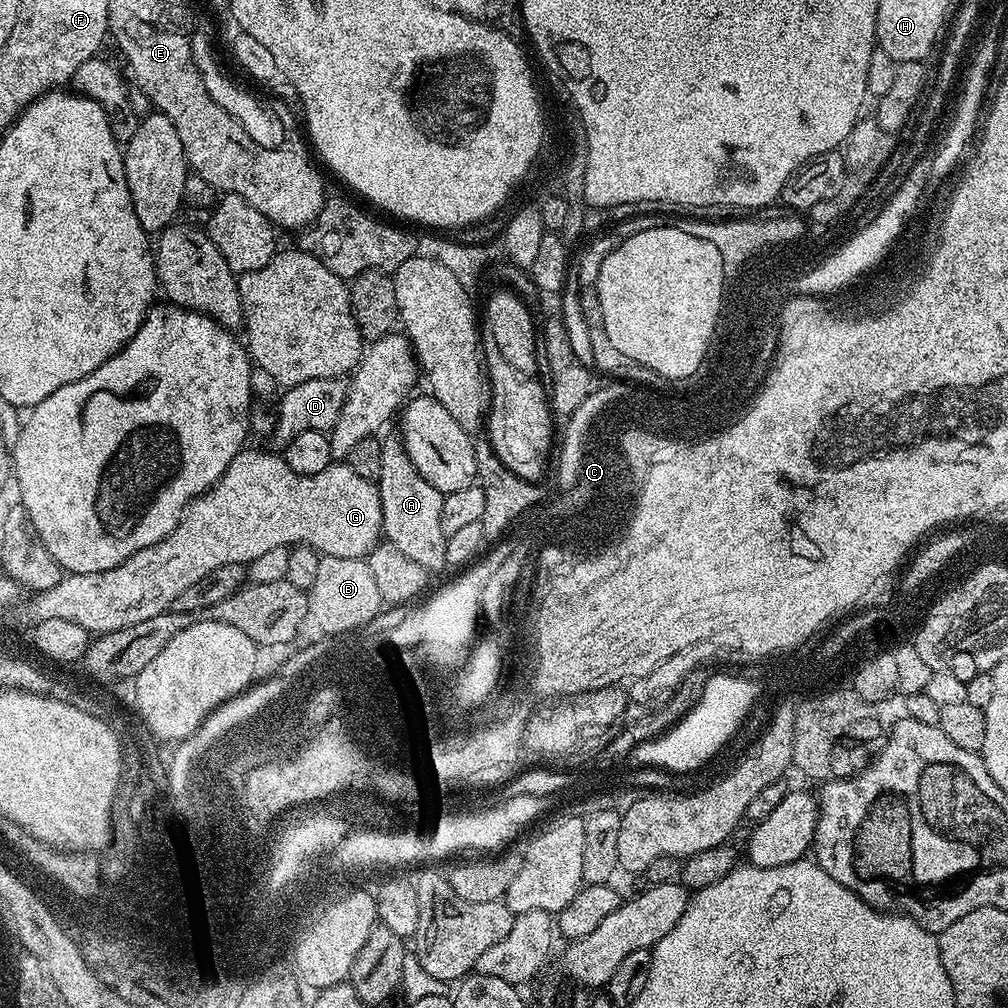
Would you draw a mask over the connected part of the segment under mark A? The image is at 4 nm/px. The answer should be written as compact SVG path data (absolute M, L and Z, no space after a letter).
M399 435L385 439L382 443L382 474L378 481L380 501L384 514L383 535L402 554L414 558L414 562L422 560L440 560L446 558L446 542L442 530L442 502L445 493L440 492L410 462L410 454L404 448L403 439Z

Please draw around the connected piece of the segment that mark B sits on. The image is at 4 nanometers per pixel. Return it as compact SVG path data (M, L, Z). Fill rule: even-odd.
M321 556L318 562L318 578L314 578L314 586L310 590L310 601L311 623L316 623L324 631L321 633L332 638L371 625L371 620L379 614L380 608L385 607L367 559L358 558Z

